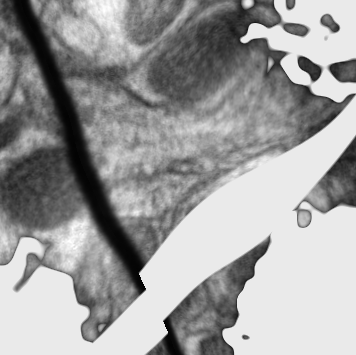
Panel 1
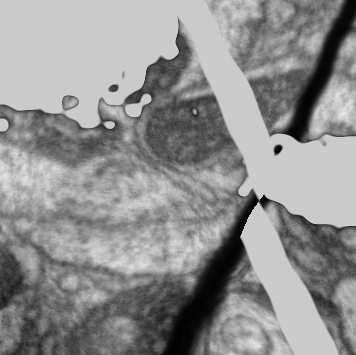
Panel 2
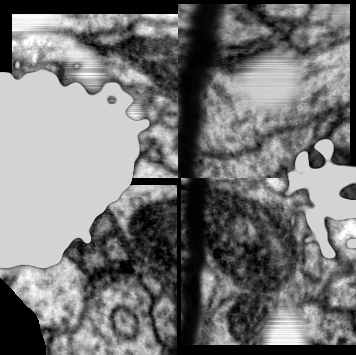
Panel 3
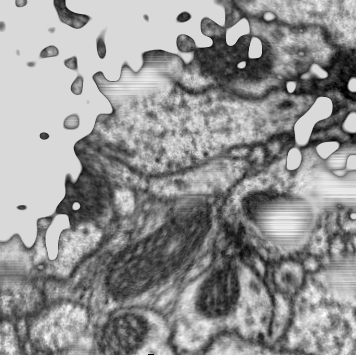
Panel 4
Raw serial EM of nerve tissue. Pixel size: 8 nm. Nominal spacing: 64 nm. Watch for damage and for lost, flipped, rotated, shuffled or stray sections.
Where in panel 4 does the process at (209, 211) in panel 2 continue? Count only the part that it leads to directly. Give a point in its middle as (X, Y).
(258, 153)

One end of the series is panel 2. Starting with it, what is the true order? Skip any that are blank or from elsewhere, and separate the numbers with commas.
2, 3, 1, 4

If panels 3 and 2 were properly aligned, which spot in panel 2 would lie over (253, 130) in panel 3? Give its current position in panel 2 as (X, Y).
(62, 214)

